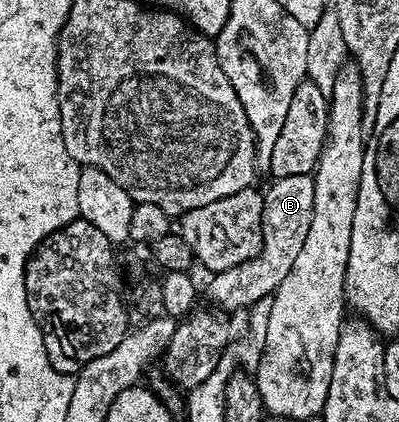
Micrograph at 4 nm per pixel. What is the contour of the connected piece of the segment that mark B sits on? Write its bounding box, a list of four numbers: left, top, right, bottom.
[208,174,315,311]

